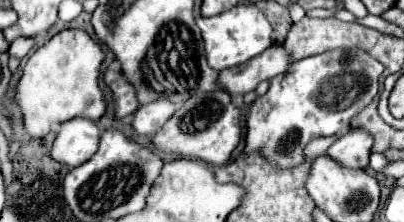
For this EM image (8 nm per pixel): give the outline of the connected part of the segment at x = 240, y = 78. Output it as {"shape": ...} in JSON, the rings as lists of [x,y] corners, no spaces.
{"shape":[[[271,45],[255,59],[239,67],[223,69],[219,73],[219,87],[223,91],[229,91],[229,95],[245,95],[253,91],[261,81],[273,79],[275,75],[287,71],[287,67],[289,67],[289,55],[285,53],[283,45]]]}

